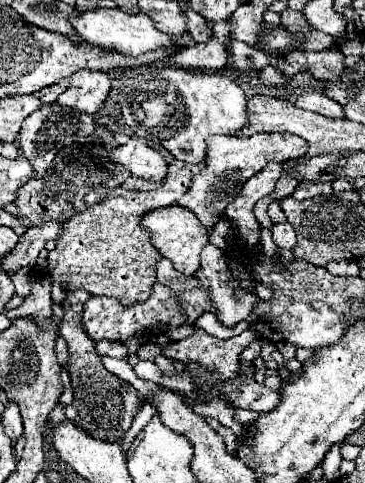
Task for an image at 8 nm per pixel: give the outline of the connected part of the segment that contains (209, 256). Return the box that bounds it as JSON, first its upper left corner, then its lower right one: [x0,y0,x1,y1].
[196,245,260,327]

